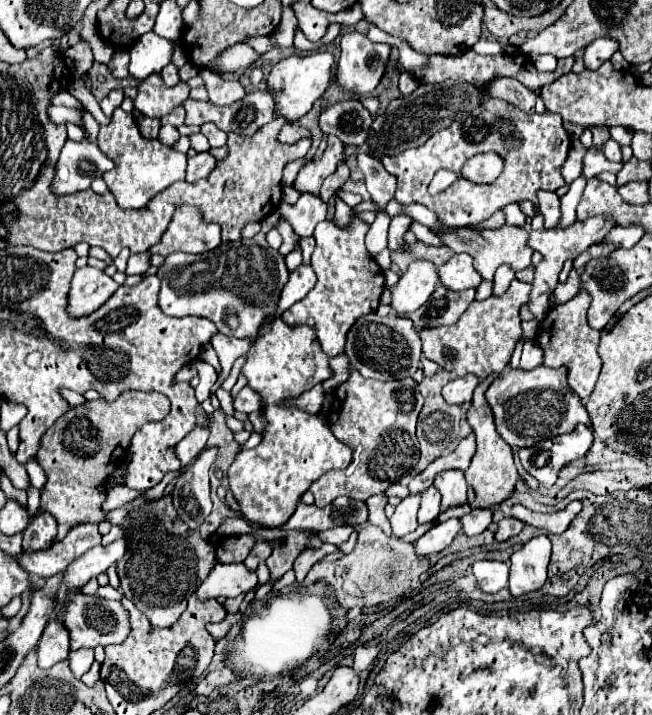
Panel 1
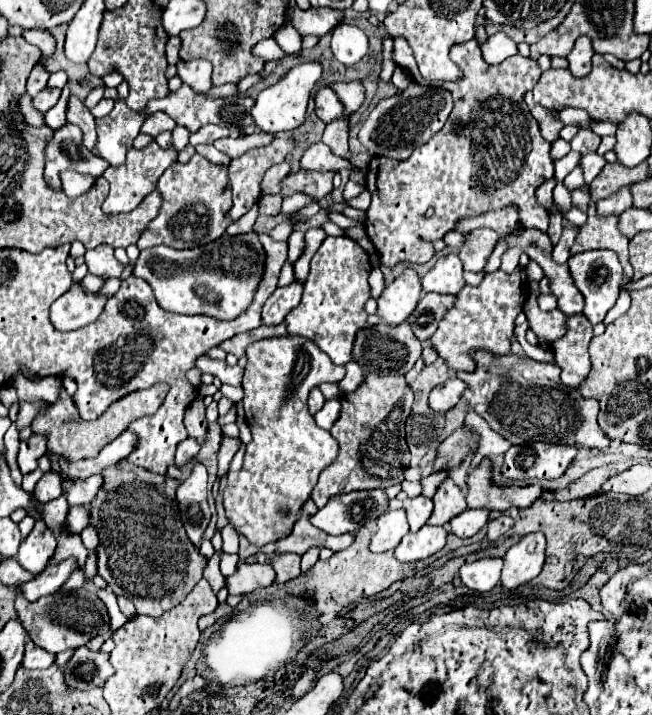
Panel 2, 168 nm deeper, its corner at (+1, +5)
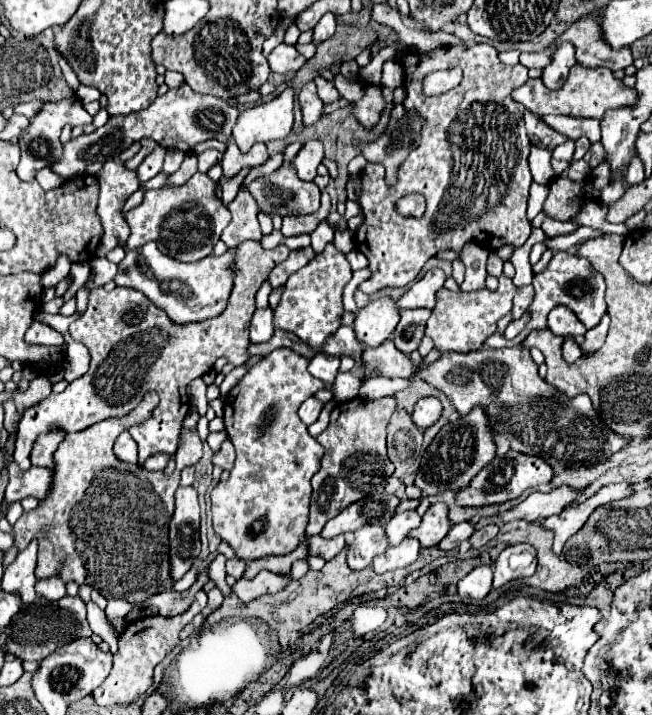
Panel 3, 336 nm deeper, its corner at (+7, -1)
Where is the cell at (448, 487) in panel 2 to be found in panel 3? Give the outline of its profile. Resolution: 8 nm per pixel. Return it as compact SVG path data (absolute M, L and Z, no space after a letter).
M432 504L428 508L428 512L424 514L420 526L410 530L408 536L416 538L422 548L432 548L448 534L448 530L450 530L450 522L448 522L446 506L444 504Z

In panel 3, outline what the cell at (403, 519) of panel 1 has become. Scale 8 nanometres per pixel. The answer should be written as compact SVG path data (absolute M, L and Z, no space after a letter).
M362 526L354 532L354 540L348 546L348 566L362 570L370 566L370 560L388 548L382 526Z

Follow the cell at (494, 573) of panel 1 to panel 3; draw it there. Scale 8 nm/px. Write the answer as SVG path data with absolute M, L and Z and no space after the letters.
M476 566L470 574L466 574L458 582L458 594L470 600L482 600L492 590L492 568L490 566Z

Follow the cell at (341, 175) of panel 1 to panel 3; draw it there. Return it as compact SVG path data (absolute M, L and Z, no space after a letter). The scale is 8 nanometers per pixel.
M284 162L268 176L260 176L248 186L260 212L284 216L312 214L320 208L320 188L296 176L292 162Z

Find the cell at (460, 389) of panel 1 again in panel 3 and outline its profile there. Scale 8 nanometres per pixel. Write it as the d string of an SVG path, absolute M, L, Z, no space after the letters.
M428 396L428 398L420 398L414 406L414 412L412 412L412 422L418 426L418 428L428 428L432 426L442 414L442 404Z

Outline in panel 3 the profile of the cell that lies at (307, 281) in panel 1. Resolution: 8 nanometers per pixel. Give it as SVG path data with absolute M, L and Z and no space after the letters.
M262 308L256 310L252 316L252 326L250 326L250 342L252 344L262 344L270 340L274 334L272 326L272 308Z

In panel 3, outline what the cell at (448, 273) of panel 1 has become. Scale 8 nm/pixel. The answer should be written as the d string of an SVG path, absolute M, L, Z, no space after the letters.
M434 268L434 270L428 270L424 274L422 280L414 282L414 286L396 302L396 306L400 310L406 310L406 308L428 308L432 310L434 308L434 300L436 300L436 292L444 286L444 272L440 268Z

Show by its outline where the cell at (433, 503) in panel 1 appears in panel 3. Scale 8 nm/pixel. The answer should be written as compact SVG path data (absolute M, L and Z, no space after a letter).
M416 510L412 512L398 512L386 526L384 526L384 532L386 532L386 538L388 538L388 544L400 544L406 534L416 528L420 524L420 516L416 514Z

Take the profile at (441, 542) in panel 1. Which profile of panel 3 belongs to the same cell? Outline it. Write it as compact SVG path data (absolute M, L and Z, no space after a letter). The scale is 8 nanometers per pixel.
M404 538L402 544L398 546L388 546L380 556L376 556L372 560L372 570L376 574L384 574L388 570L396 570L396 568L404 568L408 564L412 564L418 558L420 552L420 544L414 538Z

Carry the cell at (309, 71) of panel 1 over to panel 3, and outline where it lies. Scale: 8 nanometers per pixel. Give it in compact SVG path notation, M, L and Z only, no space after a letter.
M286 88L272 102L248 108L238 116L236 126L232 128L232 140L242 152L248 152L256 142L282 140L290 134L294 114L292 114L294 92Z

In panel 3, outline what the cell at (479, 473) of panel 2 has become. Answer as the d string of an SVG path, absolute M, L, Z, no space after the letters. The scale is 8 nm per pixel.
M558 486L548 494L542 492L532 492L522 504L512 508L510 512L500 514L502 520L526 520L526 522L536 522L544 520L548 516L560 514L566 506L570 506L580 492L570 488L570 486Z

